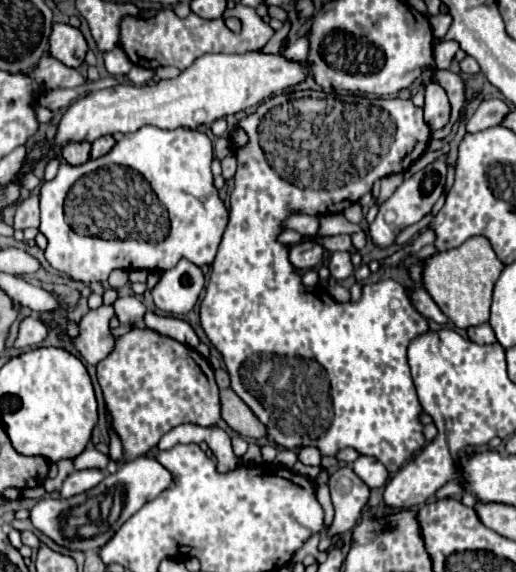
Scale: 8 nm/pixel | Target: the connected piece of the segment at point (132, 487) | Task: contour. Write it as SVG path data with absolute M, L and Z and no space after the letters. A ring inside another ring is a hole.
M140 456L134 460L126 460L116 474L108 474L96 488L88 492L76 494L72 498L38 500L36 506L30 510L30 520L42 534L46 534L62 548L78 552L86 550L98 552L104 544L110 542L116 530L130 516L134 516L146 502L154 500L170 484L172 476L168 474L168 470L164 470L164 466L160 466L154 458Z

